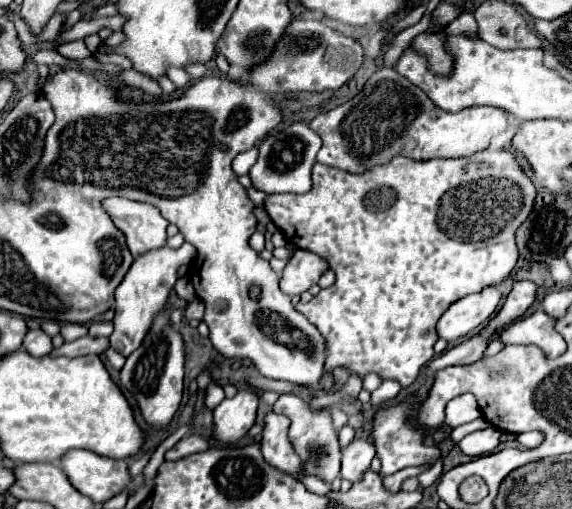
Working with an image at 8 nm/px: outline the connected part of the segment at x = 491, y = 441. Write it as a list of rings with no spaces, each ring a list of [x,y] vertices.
[[[486,428],[486,430],[478,430],[478,432],[472,432],[468,434],[466,438],[462,438],[458,442],[460,450],[468,456],[482,456],[482,454],[488,454],[492,452],[498,442],[500,442],[500,436],[502,432],[496,430],[496,428]]]

